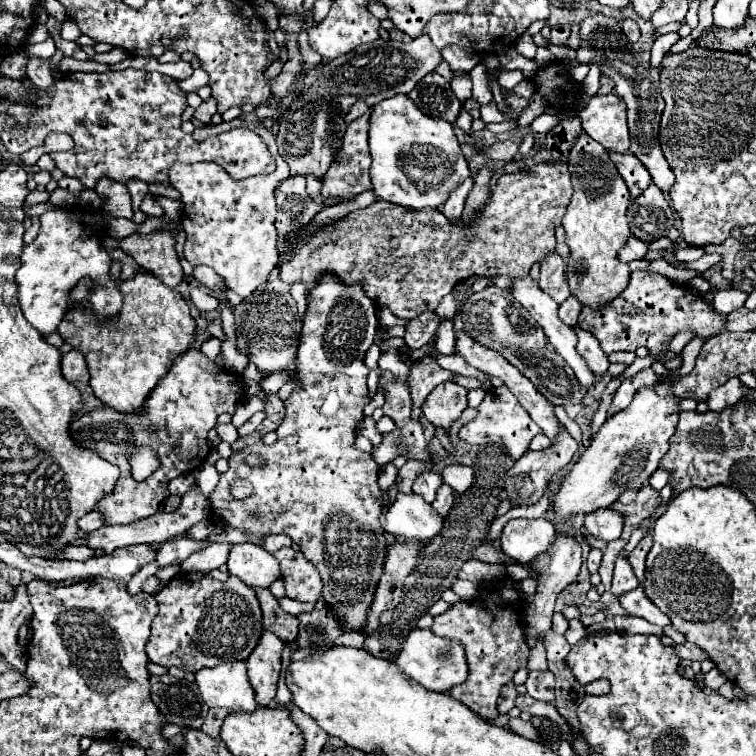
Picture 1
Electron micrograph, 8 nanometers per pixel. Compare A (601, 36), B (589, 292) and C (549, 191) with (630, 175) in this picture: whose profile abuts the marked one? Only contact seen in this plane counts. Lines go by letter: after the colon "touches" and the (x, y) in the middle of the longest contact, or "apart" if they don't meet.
A: touches (642, 163)
B: touches (620, 175)
C: apart

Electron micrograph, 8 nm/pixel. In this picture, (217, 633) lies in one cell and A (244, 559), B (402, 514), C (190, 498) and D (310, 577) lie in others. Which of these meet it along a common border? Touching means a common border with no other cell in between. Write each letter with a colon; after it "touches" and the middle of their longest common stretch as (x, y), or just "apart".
A: touches (242, 581)
B: apart
C: apart
D: apart

